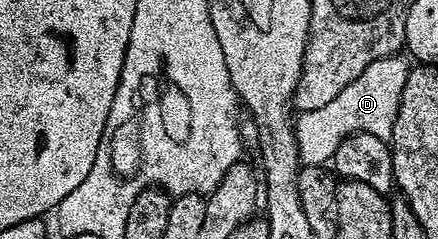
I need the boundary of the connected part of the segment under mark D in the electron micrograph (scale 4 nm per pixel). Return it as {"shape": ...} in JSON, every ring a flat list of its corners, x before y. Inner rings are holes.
{"shape":[[403,56,378,58,337,100,329,100,325,108,304,110,294,119,295,139,299,149,299,161,303,166,322,166,332,161,335,149,350,134,362,132,387,140,399,111,399,105,405,92,409,63]]}

